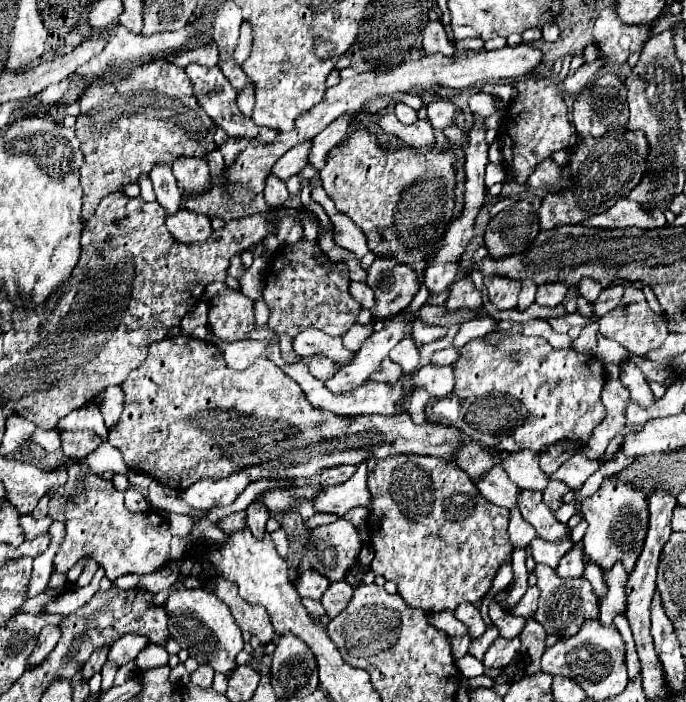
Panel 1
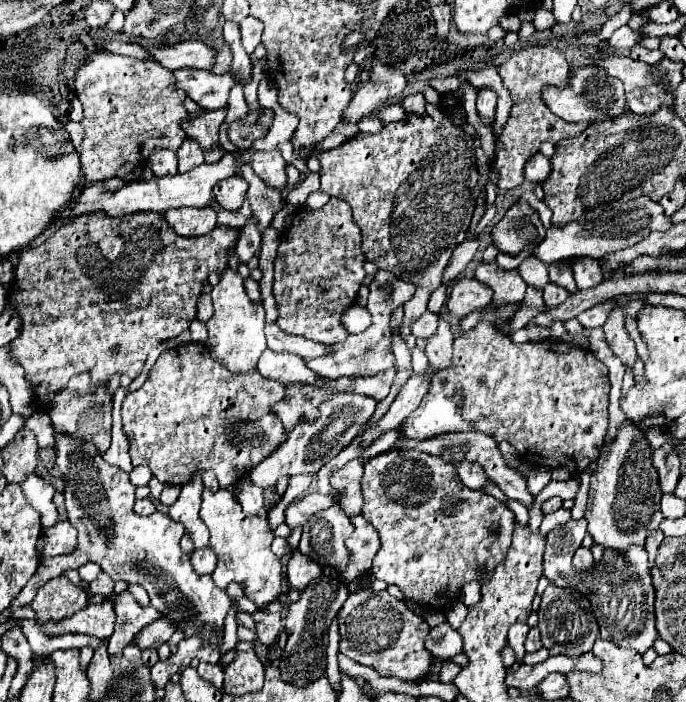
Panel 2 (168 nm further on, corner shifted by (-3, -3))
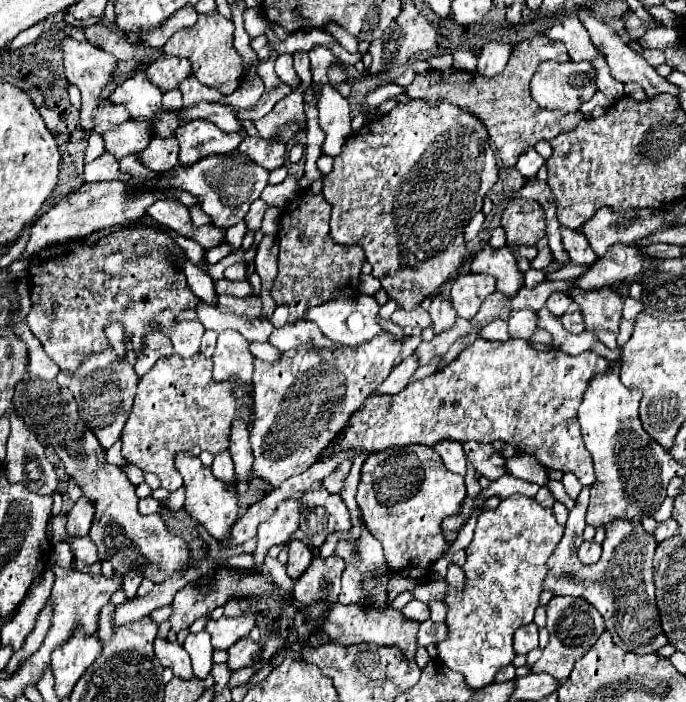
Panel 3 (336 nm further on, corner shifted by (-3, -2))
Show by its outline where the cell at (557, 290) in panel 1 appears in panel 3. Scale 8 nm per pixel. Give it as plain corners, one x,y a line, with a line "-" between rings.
553,293
549,299
547,299
547,303
545,303
545,307
549,309
549,313
551,315
555,315
555,317
561,317
565,311
567,311
567,307
573,303
573,299
567,295
567,293

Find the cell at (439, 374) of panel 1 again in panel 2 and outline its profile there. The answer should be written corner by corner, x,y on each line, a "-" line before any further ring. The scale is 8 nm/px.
439,314
439,326
435,334
429,336
425,354
429,362
437,368
437,372
441,372
451,366
451,352
453,352
453,334
449,328
449,318

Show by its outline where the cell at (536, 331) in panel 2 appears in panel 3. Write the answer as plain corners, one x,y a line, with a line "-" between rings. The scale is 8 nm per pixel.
513,311
509,317
509,335
531,341
531,337
539,331
537,313
535,311

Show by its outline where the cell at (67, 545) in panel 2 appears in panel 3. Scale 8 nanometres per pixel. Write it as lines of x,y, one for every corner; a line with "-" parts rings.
79,499
73,509
67,513
67,535
69,539
77,539
77,537
85,537
89,533
91,527
91,519
93,519
93,507
89,499

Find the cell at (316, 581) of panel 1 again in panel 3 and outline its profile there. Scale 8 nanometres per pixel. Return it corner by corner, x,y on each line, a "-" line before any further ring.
289,541
289,561
287,561
287,575
297,581
303,571
311,565
313,553
311,549
301,541

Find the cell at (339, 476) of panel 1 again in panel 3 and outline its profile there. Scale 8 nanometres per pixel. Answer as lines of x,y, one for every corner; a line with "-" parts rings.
345,461
341,463
325,481
323,481
323,487
329,491
329,493
341,493
343,485
345,485
345,479
351,471
351,461

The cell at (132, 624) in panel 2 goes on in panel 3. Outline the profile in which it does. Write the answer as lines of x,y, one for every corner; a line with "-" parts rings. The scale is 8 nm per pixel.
133,573
133,575
129,575
129,577
123,579
123,591
125,591
125,595
129,599
133,599
137,595
137,587
139,587
141,581
143,581
143,577
139,573

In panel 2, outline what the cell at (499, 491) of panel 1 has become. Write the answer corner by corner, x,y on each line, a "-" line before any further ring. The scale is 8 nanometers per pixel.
459,462
455,466
455,470
457,470
459,480
471,490
481,490
481,486
487,482
487,476
485,476
483,468
475,462

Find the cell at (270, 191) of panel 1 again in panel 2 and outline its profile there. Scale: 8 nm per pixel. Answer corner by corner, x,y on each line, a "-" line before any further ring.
279,150
271,152
259,152
255,158
251,158
251,168
255,174
265,180
269,186
283,190
287,186
287,176
285,176
285,166
287,162
283,160

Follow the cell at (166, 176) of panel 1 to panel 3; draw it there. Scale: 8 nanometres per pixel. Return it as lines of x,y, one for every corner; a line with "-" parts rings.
151,135
151,143
141,151
141,161
153,171
169,171
177,165
179,143
175,137
159,139

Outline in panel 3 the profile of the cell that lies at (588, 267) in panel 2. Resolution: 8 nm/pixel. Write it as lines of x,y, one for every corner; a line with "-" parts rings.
561,227
561,237
563,237
563,247
575,265
593,265
595,263
597,255
591,251
589,241
583,237
583,233
567,231
567,227

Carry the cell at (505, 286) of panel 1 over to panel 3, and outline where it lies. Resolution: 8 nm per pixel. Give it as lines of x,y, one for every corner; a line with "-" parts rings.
485,245
481,251
475,253
471,261
473,273
493,275
497,279
497,291
505,297
515,295
523,285
523,271
517,267
515,257
511,255
509,247
493,249

